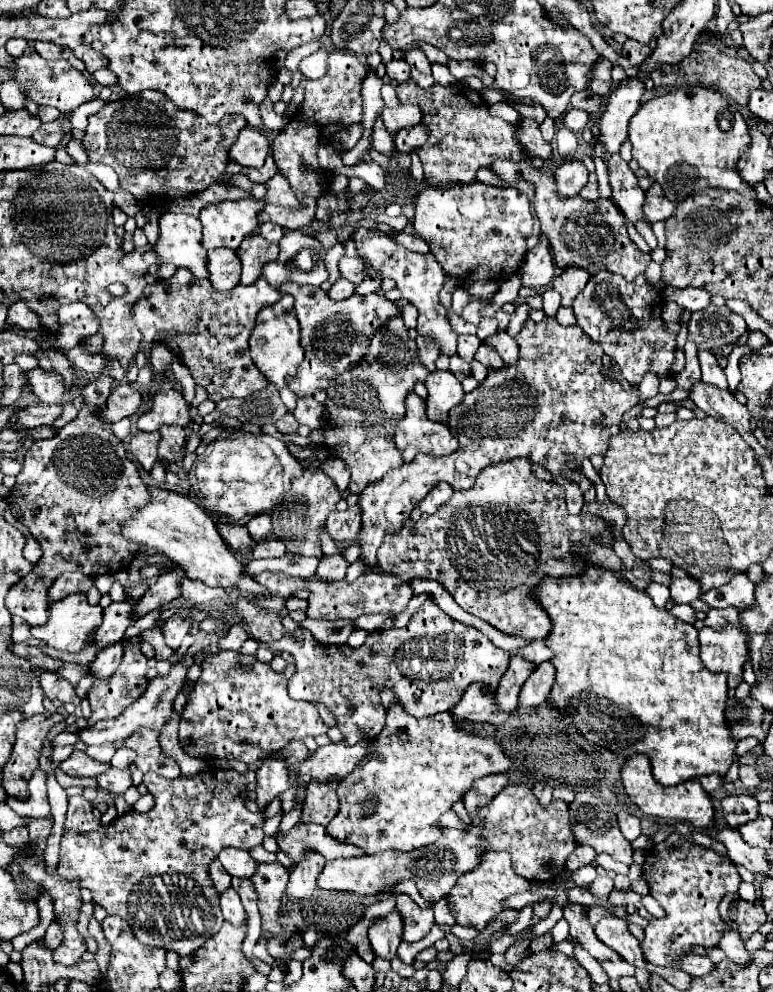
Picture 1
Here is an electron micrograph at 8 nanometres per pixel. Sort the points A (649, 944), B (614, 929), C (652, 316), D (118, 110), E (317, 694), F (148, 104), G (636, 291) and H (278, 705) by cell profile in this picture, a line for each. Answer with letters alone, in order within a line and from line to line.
A
B
C G
D F
E
H

